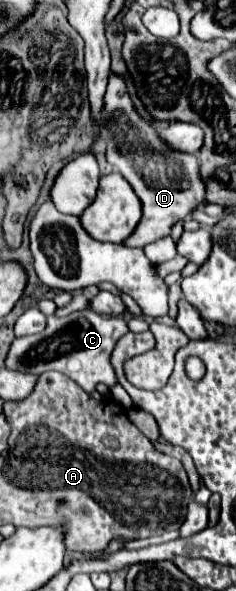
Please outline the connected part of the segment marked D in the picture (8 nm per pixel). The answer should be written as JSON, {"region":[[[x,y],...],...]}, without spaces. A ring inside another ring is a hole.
{"region":[[[113,71],[109,75],[109,85],[107,85],[107,91],[105,91],[105,107],[101,109],[97,131],[99,131],[99,137],[103,137],[105,143],[107,143],[107,163],[111,163],[131,183],[137,197],[143,201],[143,217],[141,217],[135,233],[125,241],[127,247],[145,247],[145,245],[149,245],[157,239],[163,239],[163,237],[171,235],[171,227],[177,221],[183,221],[185,217],[191,215],[191,211],[205,205],[205,183],[201,181],[201,175],[199,175],[197,155],[169,149],[161,141],[159,131],[147,119],[143,119],[137,113],[131,97],[129,97],[125,77],[117,75]]]}

